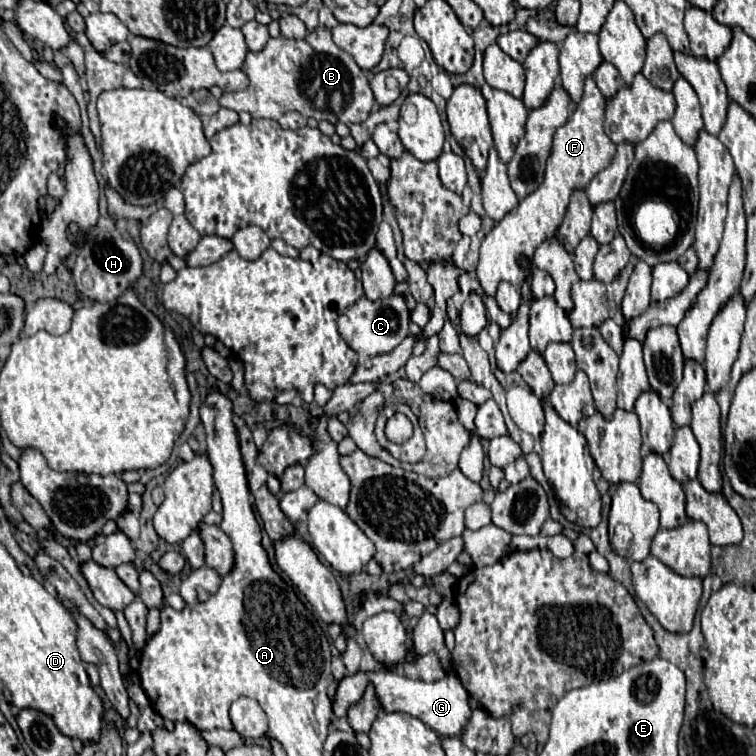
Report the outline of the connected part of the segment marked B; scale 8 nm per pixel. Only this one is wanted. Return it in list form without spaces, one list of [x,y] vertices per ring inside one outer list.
[[[316,28],[304,40],[270,38],[262,52],[246,54],[242,72],[250,78],[250,86],[240,92],[224,92],[220,106],[236,112],[246,110],[252,118],[278,120],[284,112],[296,110],[306,118],[352,124],[364,122],[372,112],[374,94],[366,74],[348,52],[334,44],[328,28]]]

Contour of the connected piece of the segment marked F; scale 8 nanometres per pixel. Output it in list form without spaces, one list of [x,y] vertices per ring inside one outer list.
[[[588,76],[584,84],[582,100],[576,104],[566,124],[560,126],[554,134],[554,146],[548,158],[544,182],[540,184],[538,190],[528,194],[514,210],[510,210],[486,234],[480,246],[480,262],[476,268],[476,278],[486,294],[494,296],[500,280],[506,280],[510,284],[520,284],[526,278],[526,270],[520,268],[518,258],[520,256],[532,258],[536,246],[546,238],[554,236],[554,232],[558,230],[566,214],[572,188],[586,188],[592,176],[596,176],[600,170],[604,170],[610,164],[616,152],[616,144],[604,132],[604,106],[606,106],[606,98],[598,90],[594,78]]]

